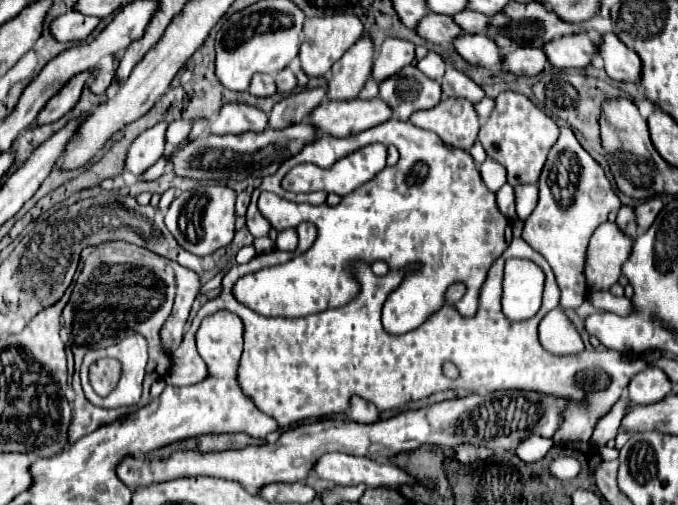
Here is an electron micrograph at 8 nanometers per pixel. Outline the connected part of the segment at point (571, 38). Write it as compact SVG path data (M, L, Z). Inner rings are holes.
M585 33L563 35L561 39L549 41L543 47L547 61L557 69L581 69L591 63L593 53L597 51L597 41Z

